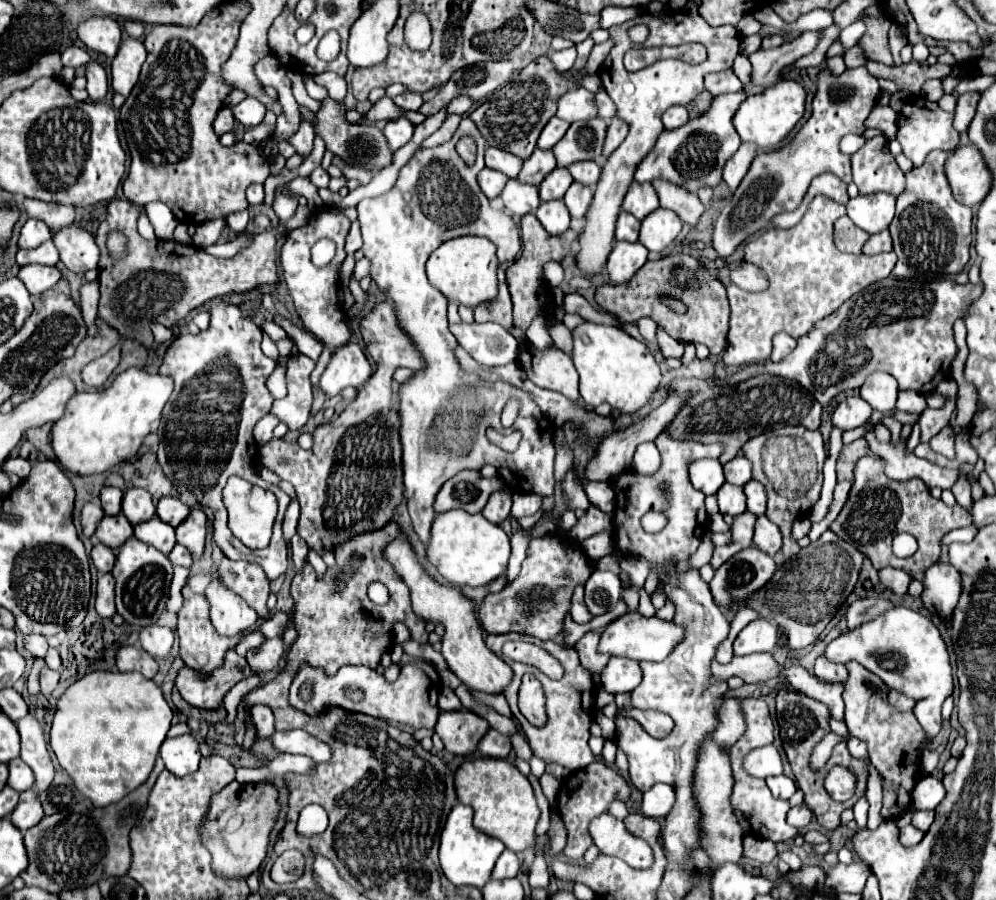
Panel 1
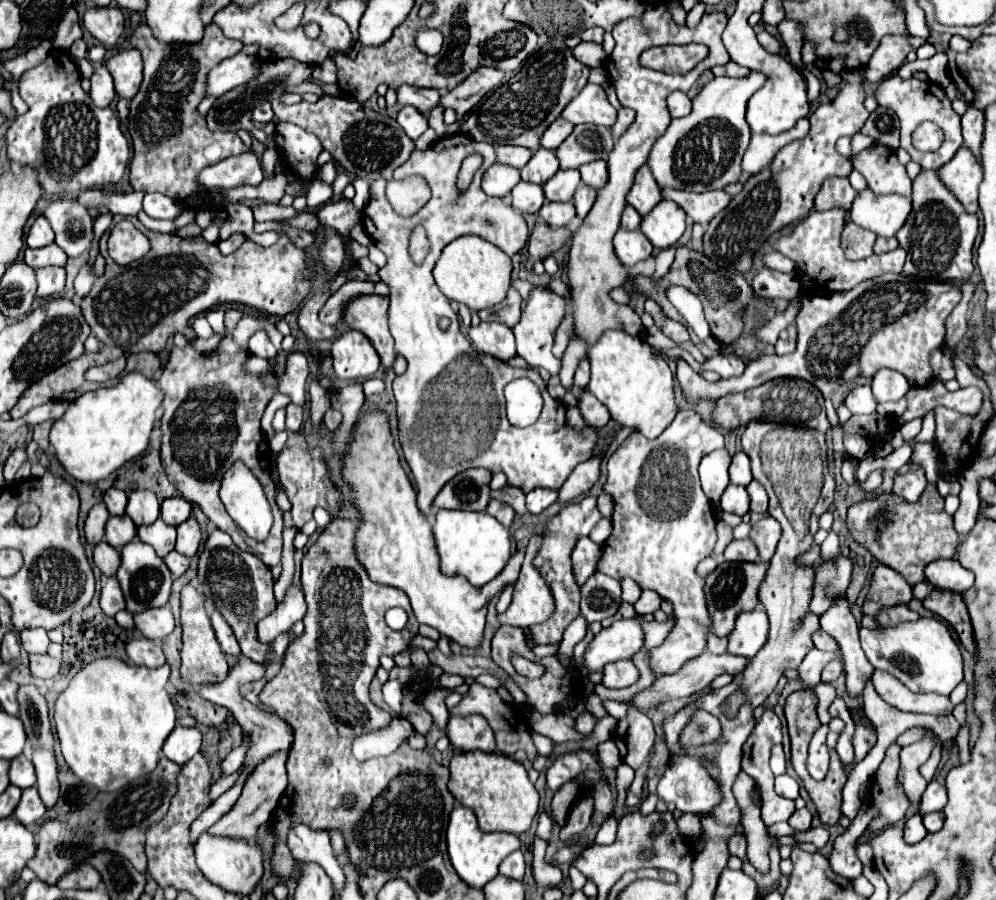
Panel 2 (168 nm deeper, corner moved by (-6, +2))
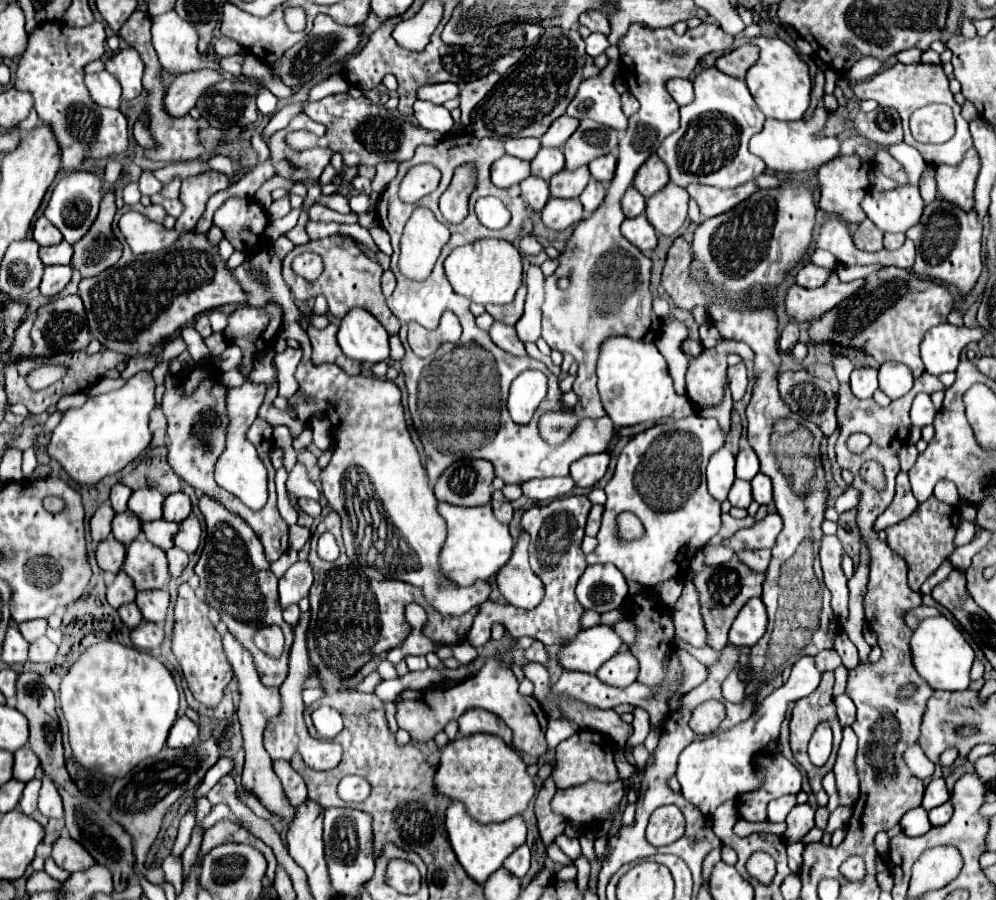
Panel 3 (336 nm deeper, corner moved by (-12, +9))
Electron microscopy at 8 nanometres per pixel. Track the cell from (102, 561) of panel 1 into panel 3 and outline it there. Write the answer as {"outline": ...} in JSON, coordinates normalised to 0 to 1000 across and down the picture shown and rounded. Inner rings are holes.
{"outline":[[[112,594],[106,601],[98,603],[98,608],[96,608],[96,621],[98,621],[98,630],[102,634],[118,637],[124,626],[124,617],[127,617],[127,608],[120,601],[114,601]]]}

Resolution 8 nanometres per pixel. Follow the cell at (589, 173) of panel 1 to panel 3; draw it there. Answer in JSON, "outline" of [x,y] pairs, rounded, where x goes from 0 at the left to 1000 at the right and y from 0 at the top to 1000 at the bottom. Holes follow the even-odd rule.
{"outline":[[[604,172],[604,174],[600,174],[600,177],[596,177],[596,179],[592,179],[592,192],[594,192],[594,197],[598,199],[598,201],[604,201],[604,203],[610,203],[610,201],[614,201],[614,197],[616,197],[616,190],[618,190],[618,174],[616,172]]]}

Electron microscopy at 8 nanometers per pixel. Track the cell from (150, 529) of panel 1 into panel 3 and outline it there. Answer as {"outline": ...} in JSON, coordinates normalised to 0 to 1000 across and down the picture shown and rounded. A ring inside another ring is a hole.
{"outline":[[[149,579],[143,583],[143,592],[147,594],[147,599],[155,606],[159,606],[161,610],[169,612],[175,606],[175,594],[179,592],[179,581],[173,579]]]}

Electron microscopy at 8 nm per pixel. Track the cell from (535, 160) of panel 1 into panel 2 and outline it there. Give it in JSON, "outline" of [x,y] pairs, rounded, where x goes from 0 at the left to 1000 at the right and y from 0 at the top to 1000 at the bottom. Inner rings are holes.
{"outline":[[[542,164],[532,180],[524,187],[524,200],[534,204],[546,204],[560,191],[560,176],[554,167]]]}

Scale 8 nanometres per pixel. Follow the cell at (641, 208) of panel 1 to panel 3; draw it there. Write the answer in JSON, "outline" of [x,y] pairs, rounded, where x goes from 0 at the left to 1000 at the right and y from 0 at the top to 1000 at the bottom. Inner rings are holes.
{"outline":[[[655,172],[649,177],[649,181],[641,188],[639,197],[637,197],[637,208],[649,219],[653,221],[657,214],[661,214],[663,210],[667,210],[671,206],[671,188],[669,183],[661,177],[661,172]]]}

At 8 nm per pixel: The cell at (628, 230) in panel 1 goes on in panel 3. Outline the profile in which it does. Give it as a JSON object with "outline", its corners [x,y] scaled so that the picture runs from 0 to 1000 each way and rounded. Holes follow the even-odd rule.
{"outline":[[[633,208],[633,210],[627,214],[627,219],[624,219],[624,234],[627,234],[627,239],[629,239],[631,243],[635,243],[635,241],[641,241],[647,232],[649,232],[647,219],[645,219],[637,208]]]}

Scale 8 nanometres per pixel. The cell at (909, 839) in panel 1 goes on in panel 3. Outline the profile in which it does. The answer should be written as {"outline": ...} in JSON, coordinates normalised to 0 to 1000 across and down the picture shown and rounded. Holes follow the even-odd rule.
{"outline":[[[926,897],[916,899],[914,903],[910,903],[910,906],[906,908],[904,917],[906,917],[906,923],[908,923],[910,928],[914,928],[914,930],[928,928],[928,926],[932,926],[932,921],[936,919],[934,912],[932,912],[932,903],[930,903],[930,899],[926,899]]]}

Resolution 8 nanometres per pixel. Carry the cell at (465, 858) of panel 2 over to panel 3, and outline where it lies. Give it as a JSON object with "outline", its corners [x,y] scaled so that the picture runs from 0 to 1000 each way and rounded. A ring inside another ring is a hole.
{"outline":[[[454,890],[452,899],[448,903],[450,903],[448,906],[448,921],[450,921],[452,939],[462,957],[462,961],[480,981],[486,981],[498,966],[504,963],[504,957],[516,943],[520,943],[520,939],[524,939],[528,934],[528,914],[524,908],[514,908],[512,912],[506,912],[506,914],[484,917],[474,906],[470,906],[470,901],[464,897],[462,890]]]}

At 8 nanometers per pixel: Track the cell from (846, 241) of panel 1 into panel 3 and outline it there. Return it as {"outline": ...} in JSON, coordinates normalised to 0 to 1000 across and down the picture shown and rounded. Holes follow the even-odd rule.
{"outline":[[[867,243],[857,254],[855,268],[865,279],[884,279],[886,277],[886,257],[873,243]]]}

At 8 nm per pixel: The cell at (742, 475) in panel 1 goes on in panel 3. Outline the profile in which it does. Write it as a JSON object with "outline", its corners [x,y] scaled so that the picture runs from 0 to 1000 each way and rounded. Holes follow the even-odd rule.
{"outline":[[[745,499],[739,506],[739,530],[747,532],[747,534],[755,534],[757,528],[761,526],[761,508],[757,503],[757,499]]]}

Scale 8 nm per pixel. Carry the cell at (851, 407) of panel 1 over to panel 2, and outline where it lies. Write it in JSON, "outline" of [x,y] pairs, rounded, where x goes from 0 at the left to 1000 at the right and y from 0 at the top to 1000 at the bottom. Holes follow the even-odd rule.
{"outline":[[[871,427],[859,429],[847,444],[847,449],[853,453],[855,460],[876,460],[880,456],[880,444],[876,440],[876,433]]]}

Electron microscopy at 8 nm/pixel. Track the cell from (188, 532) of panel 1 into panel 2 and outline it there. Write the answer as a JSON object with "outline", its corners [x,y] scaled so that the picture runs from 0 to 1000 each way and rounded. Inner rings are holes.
{"outline":[[[191,573],[187,580],[179,584],[179,600],[177,600],[177,611],[189,620],[193,620],[199,613],[203,593],[201,593],[201,582],[197,580],[195,573]]]}

